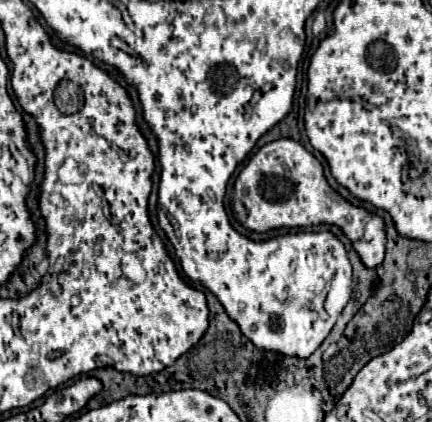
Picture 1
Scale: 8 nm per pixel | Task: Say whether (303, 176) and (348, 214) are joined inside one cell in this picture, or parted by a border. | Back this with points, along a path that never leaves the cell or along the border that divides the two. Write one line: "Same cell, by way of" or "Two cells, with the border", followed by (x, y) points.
Same cell, by way of (323, 199)

